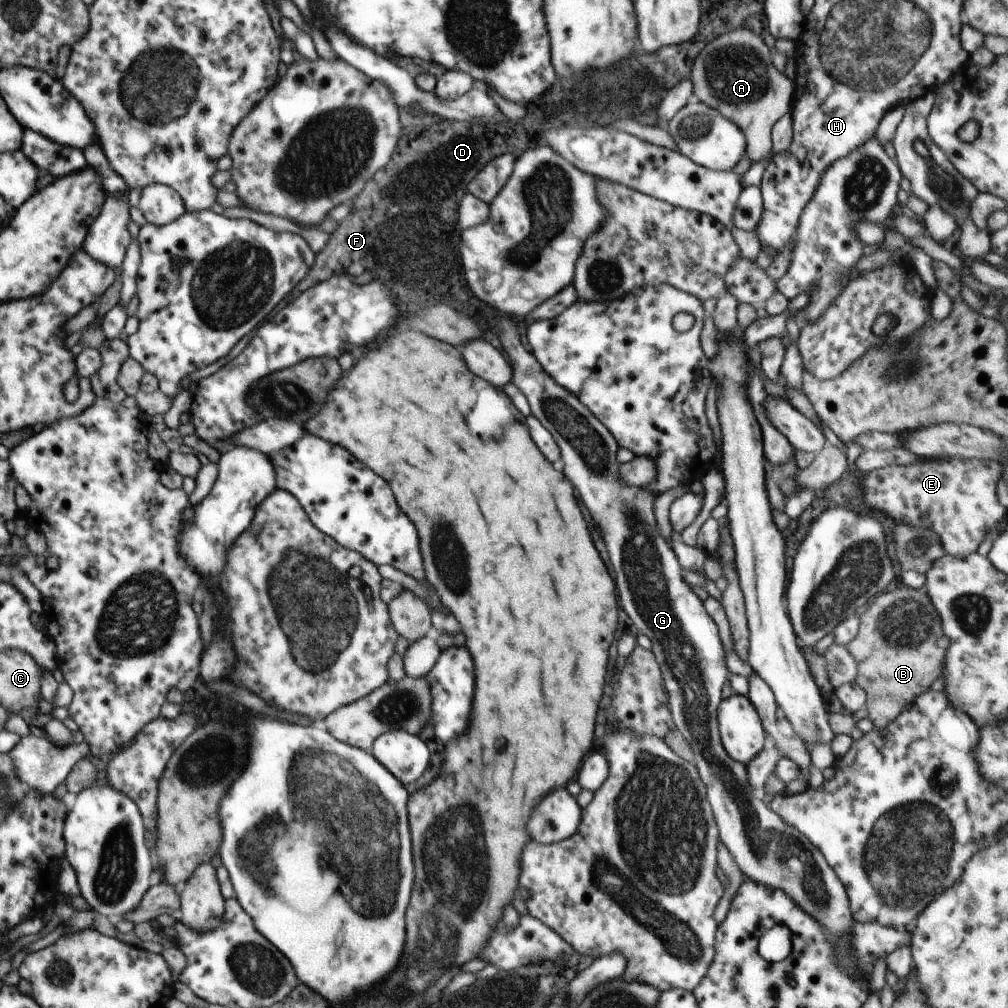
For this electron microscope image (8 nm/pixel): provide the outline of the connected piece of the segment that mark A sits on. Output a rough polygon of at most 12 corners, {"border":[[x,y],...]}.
{"border":[[749,29],[694,54],[694,95],[768,162],[795,84]]}

